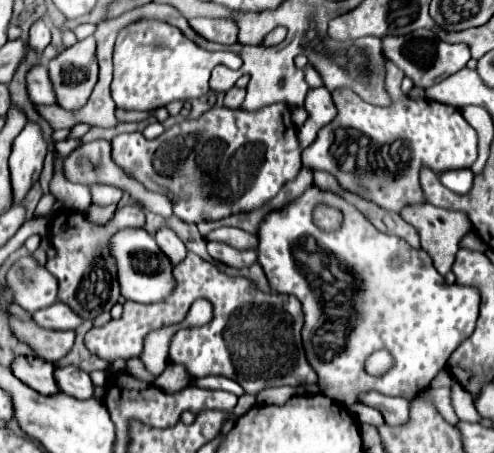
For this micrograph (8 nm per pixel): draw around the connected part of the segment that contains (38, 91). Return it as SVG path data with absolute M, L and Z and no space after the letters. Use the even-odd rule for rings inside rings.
M36 65L28 73L26 81L28 81L28 95L36 105L58 105L46 65Z

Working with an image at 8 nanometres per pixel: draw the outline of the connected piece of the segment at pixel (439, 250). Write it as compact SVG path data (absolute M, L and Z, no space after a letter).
M424 205L422 209L406 209L402 217L416 227L426 253L430 253L434 267L446 275L460 249L460 239L472 227L470 219L460 211Z

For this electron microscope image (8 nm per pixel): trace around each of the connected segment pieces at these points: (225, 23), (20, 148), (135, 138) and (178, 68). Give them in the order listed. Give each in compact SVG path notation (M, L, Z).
M232 17L228 19L197 18L190 20L189 23L194 27L194 31L198 31L208 41L222 43L222 45L232 45L238 41L238 25Z
M28 121L22 133L12 143L10 155L10 175L14 189L14 203L22 203L26 191L40 177L48 145L44 141L42 129L36 121Z
M274 103L258 113L214 107L198 121L184 121L166 129L158 139L148 141L142 133L122 133L110 143L114 163L148 191L170 197L174 215L186 223L216 221L260 209L302 169L302 145L286 103Z
M138 21L128 25L126 29L120 31L116 45L114 45L114 81L112 81L112 99L116 107L126 109L126 111L156 111L158 107L166 107L172 101L186 101L186 99L200 99L208 95L210 85L210 73L212 67L216 65L226 65L226 67L242 67L242 57L230 51L218 51L210 53L202 47L198 47L194 41L184 37L182 31L176 27L158 21L154 27L154 21Z

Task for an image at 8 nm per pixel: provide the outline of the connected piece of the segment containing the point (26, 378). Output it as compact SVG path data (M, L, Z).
M18 357L12 363L12 373L42 395L60 393L60 387L54 379L54 365L44 359L38 361L36 357Z

